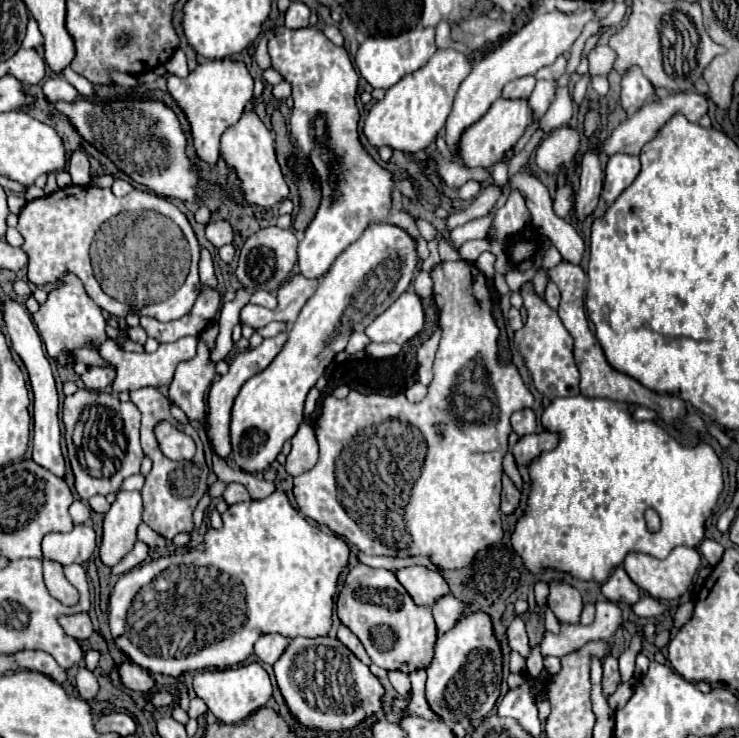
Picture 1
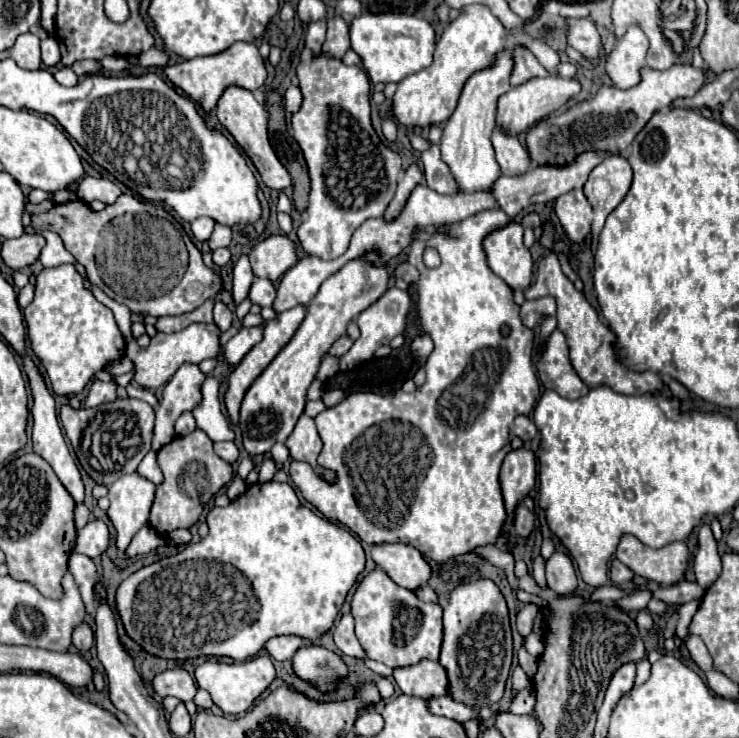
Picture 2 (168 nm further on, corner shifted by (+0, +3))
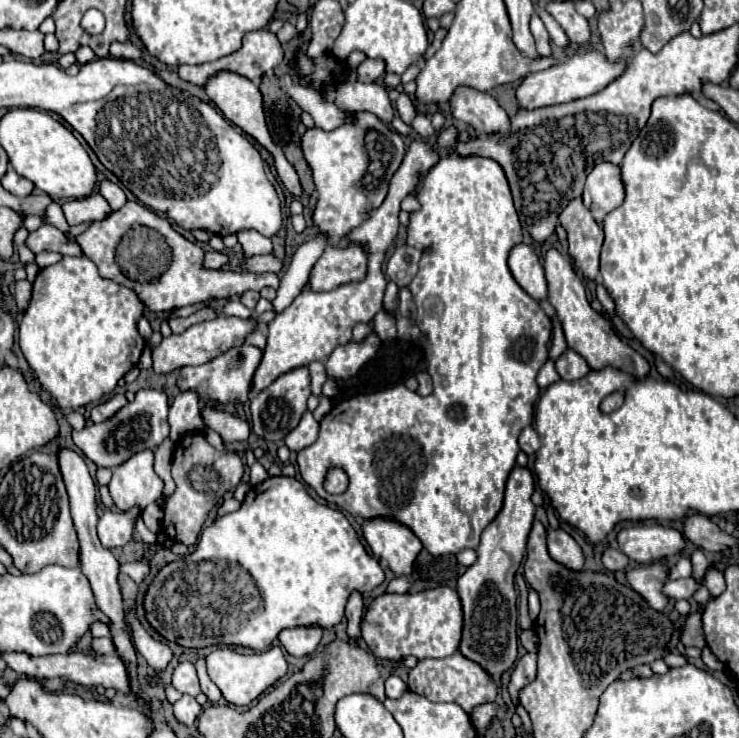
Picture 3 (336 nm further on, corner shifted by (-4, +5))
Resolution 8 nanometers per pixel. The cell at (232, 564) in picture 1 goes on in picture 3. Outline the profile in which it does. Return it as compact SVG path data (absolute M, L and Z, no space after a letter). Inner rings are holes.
M270 477L246 495L242 507L218 517L202 531L198 547L188 557L168 563L152 581L144 609L150 625L182 647L246 645L264 651L282 629L318 625L330 629L344 619L344 607L354 589L370 593L384 581L384 571L362 547L358 533L340 509L310 497L296 477Z

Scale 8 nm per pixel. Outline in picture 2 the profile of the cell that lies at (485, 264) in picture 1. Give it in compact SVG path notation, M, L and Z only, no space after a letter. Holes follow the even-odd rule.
M514 219L484 239L488 267L512 289L524 291L532 279L532 257L522 245L522 225Z

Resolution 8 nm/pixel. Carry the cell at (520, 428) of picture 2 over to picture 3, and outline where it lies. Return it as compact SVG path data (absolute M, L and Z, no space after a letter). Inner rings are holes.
M526 427L520 435L520 449L526 453L526 455L534 455L538 449L540 449L542 441L538 437L538 433L534 431L534 427Z

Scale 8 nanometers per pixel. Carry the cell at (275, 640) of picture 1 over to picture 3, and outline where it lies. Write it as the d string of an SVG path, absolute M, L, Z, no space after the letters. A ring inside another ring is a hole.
M310 625L310 627L292 627L292 629L284 629L278 635L278 639L280 639L280 645L290 655L304 657L304 655L314 653L314 649L318 647L318 643L322 639L322 633L324 633L324 629L316 627L316 625Z

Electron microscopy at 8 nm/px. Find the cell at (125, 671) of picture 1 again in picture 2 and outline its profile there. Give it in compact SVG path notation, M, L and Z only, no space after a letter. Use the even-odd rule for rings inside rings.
M168 669L168 671L158 673L152 679L152 689L160 697L174 695L174 697L178 697L184 703L190 701L196 695L196 691L198 691L192 675L186 669Z

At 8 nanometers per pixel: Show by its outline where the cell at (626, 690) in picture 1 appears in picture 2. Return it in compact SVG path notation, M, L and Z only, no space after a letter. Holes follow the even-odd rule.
M642 659L640 663L636 663L636 679L634 679L634 687L640 687L642 683L646 683L648 677L650 677L650 663L648 663L648 659Z

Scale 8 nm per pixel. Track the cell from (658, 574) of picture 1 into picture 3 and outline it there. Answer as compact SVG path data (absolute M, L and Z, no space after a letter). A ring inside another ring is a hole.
M638 523L618 531L618 547L628 559L644 565L680 553L684 549L684 537L680 531L660 523Z

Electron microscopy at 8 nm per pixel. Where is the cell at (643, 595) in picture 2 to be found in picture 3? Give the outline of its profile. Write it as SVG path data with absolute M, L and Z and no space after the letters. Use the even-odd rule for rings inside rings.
M688 577L688 579L678 579L678 581L668 581L664 585L664 593L672 599L690 599L700 587L702 587L704 579L698 581L694 577Z

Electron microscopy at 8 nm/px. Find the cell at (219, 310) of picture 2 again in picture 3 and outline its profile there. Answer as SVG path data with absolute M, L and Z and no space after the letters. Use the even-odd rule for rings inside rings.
M264 323L264 325L256 327L256 331L246 339L246 343L248 345L254 345L258 349L264 349L264 345L266 345L266 333L268 333L268 325Z

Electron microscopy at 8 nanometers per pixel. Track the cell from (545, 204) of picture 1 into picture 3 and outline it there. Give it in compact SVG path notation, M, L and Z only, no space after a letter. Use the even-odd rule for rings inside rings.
M456 87L450 99L450 111L460 123L472 125L478 133L510 131L510 119L506 111L488 93L470 87Z

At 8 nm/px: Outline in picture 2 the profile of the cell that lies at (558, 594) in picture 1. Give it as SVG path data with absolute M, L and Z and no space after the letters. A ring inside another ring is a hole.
M554 553L546 561L546 581L548 581L548 587L560 597L572 595L576 591L576 587L578 587L576 571L574 571L568 555Z

